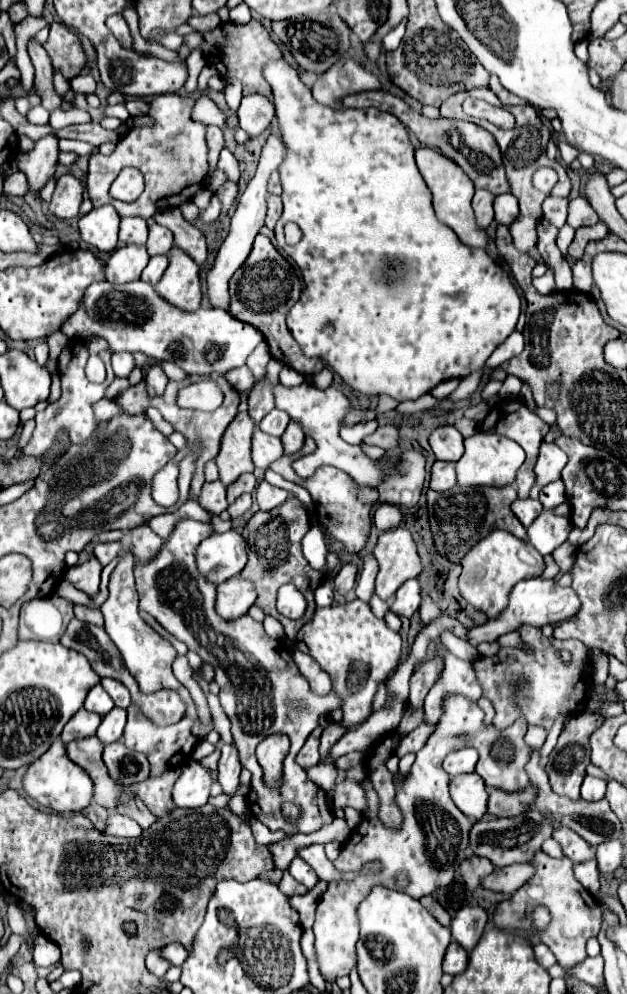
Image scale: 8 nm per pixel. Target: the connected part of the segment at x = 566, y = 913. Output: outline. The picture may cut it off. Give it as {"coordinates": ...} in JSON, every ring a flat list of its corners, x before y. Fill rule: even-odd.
{"coordinates":[[538,851,532,863,536,865,536,875,528,883,524,883,510,899,498,903,494,911,494,923,498,929,522,929,532,933,530,913,536,905,546,905,550,909,552,921,548,931,540,933,540,941,550,947,550,951,558,959,558,965,570,971,572,967,576,967,576,963,582,963,588,957,586,941,590,937,598,937,602,907,600,903,596,903,594,895,576,881,572,873,572,861,568,857,554,859,544,851]]}

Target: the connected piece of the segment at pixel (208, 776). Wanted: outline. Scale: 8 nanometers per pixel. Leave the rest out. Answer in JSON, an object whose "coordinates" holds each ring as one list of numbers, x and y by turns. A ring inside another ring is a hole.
{"coordinates":[[188,761,182,767,182,775,172,791,176,807,196,809,200,805,206,805,212,783,214,783,214,775,208,767,198,765,198,761]]}

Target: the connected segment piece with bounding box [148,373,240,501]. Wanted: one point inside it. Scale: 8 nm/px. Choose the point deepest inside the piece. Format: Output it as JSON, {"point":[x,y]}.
{"point":[209,427]}

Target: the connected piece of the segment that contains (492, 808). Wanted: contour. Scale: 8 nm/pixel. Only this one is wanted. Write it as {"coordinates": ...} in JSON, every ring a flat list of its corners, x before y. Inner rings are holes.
{"coordinates":[[530,785,524,793,502,793,492,789,490,791,490,801,488,801,488,813,496,819,515,817,525,813,532,803,536,801,536,789]]}

